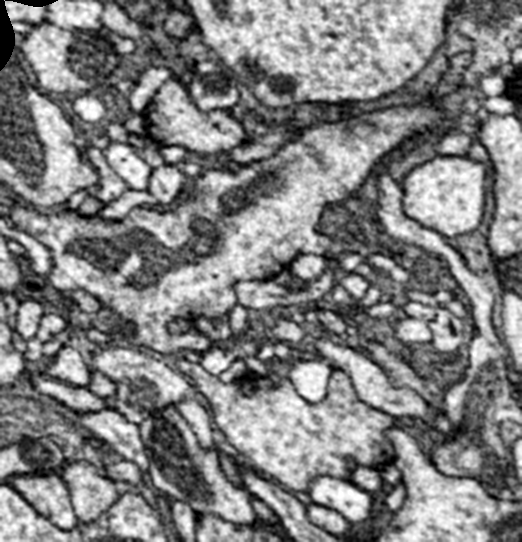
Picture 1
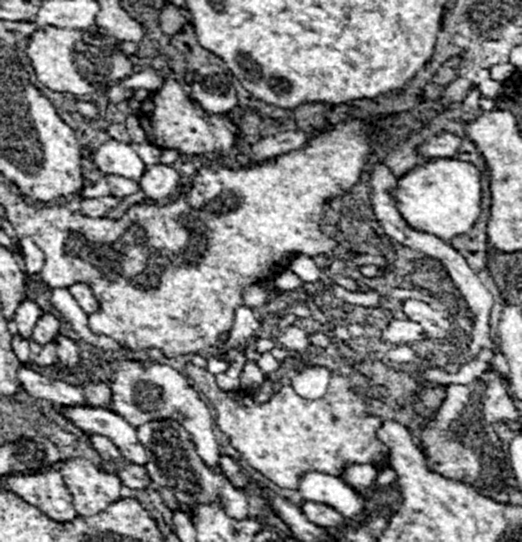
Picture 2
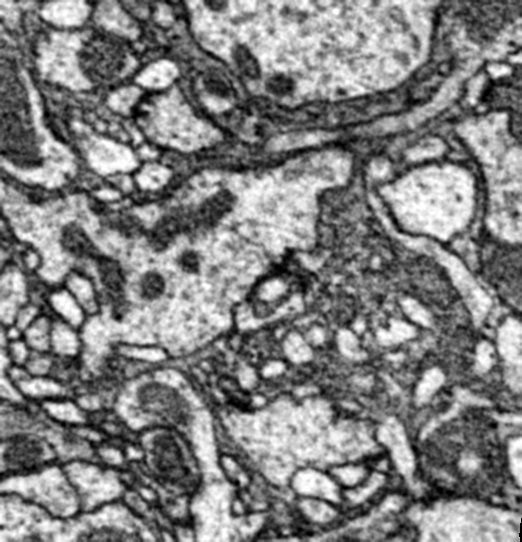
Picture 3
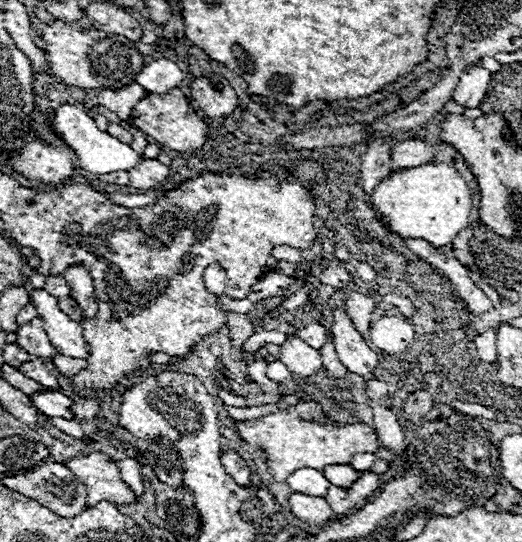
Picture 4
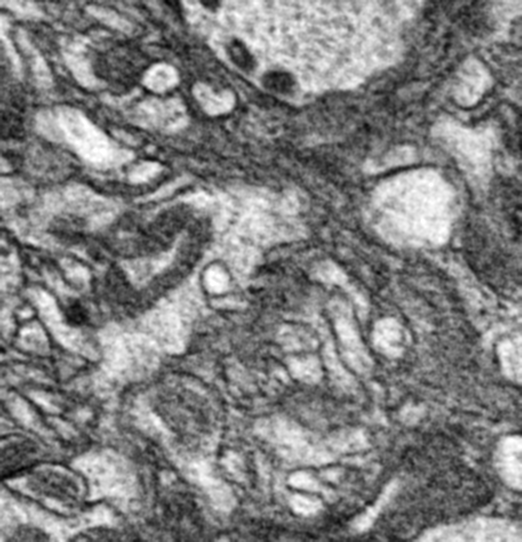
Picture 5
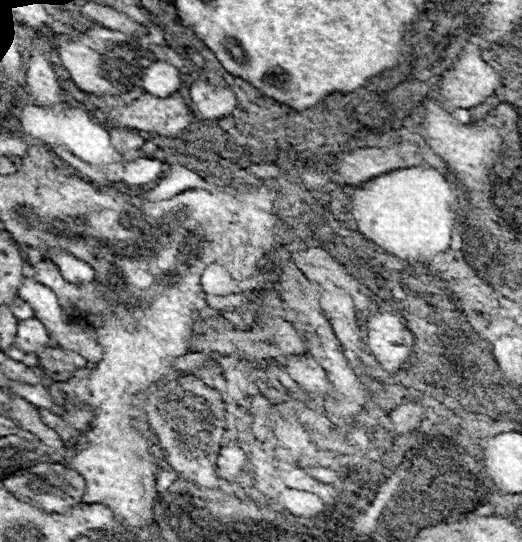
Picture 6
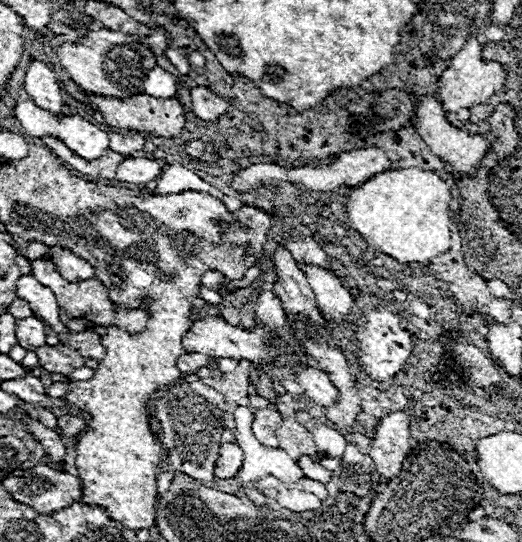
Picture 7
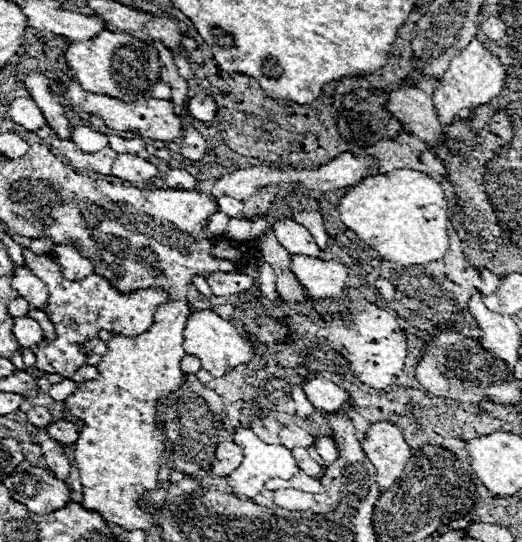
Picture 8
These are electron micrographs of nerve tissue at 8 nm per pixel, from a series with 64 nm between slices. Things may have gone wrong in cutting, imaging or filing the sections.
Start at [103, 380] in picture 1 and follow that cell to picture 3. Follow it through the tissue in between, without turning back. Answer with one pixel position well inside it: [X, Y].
[92, 403]

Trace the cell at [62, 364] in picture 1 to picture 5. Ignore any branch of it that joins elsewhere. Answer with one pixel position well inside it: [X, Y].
[72, 338]

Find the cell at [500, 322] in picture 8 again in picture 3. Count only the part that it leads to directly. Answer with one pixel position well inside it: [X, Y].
[512, 337]

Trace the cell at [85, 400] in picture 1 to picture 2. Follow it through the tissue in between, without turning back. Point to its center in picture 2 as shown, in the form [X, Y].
[58, 393]

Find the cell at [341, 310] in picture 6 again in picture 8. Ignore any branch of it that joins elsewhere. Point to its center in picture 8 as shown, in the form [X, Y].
[323, 279]

